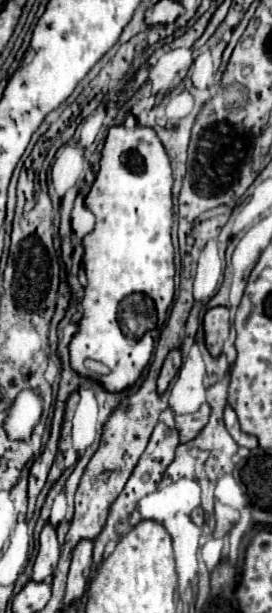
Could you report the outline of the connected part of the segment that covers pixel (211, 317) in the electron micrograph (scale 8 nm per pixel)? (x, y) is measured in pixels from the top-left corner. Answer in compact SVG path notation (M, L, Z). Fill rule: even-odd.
M210 308L204 316L204 336L206 336L206 348L208 352L218 358L222 354L224 340L230 332L230 312L228 308Z

